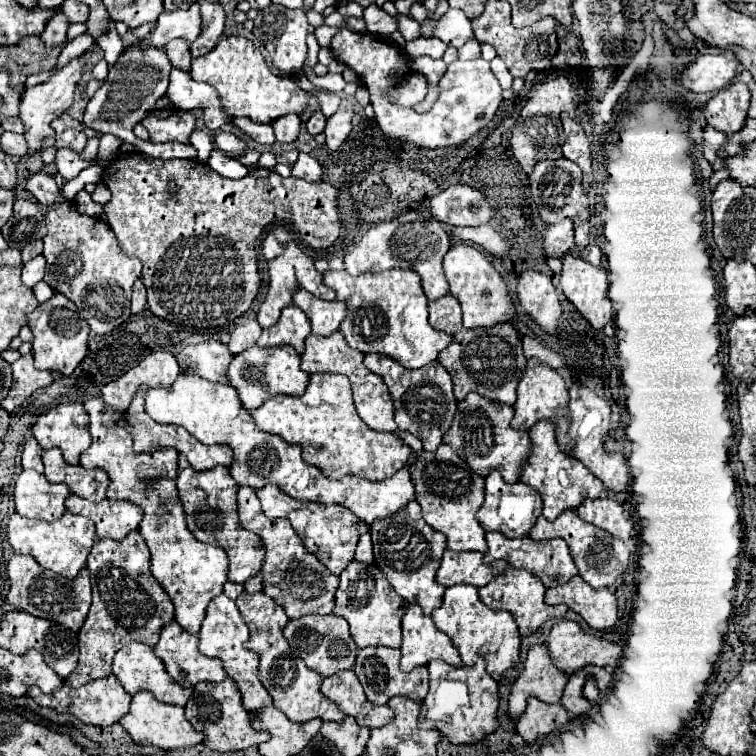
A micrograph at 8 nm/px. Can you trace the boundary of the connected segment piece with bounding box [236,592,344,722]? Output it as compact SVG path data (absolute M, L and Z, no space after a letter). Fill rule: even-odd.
M242 592L242 596L238 596L236 604L238 604L242 618L246 620L248 628L250 628L250 640L246 642L246 648L260 654L260 668L258 668L260 682L270 692L274 706L280 712L284 712L286 718L290 718L292 722L308 722L312 718L342 722L344 712L340 712L338 704L328 700L320 692L322 676L316 674L314 670L310 670L298 656L290 654L292 648L288 646L288 642L282 634L282 630L288 622L288 616L284 614L284 610L264 592L256 592L256 594Z

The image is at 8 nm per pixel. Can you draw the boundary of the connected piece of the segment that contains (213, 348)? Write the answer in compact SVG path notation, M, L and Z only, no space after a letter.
M210 340L196 346L186 346L176 356L182 372L196 372L200 378L210 382L228 384L228 366L232 362L232 352L226 344Z

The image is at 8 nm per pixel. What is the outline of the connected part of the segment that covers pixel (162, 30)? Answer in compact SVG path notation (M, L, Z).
M192 4L188 10L162 12L158 16L156 28L150 32L150 36L142 38L138 44L164 48L164 44L174 38L184 38L186 42L194 42L198 34L200 34L200 12L198 4Z

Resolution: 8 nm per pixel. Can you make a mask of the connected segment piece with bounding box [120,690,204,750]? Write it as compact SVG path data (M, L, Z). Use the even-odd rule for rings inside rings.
M142 690L138 694L132 696L132 706L130 712L124 714L120 718L122 728L132 736L132 740L140 746L162 746L164 750L174 750L174 748L186 748L186 746L194 746L200 744L204 740L204 736L200 732L196 732L186 716L184 716L184 708L182 706L174 706L174 704L164 704L158 702L150 692Z

